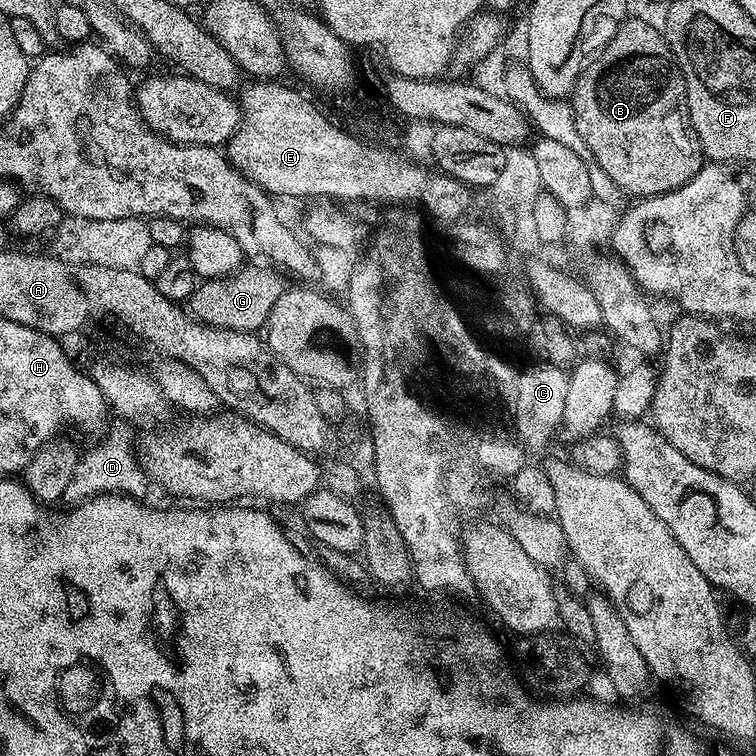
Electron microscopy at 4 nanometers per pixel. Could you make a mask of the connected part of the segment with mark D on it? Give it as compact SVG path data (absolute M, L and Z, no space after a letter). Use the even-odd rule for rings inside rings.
M113 417L105 436L85 455L77 459L74 475L70 478L62 498L63 505L68 508L83 504L95 496L128 495L132 499L145 499L148 487L147 473L140 462L136 444L137 428L133 421Z

